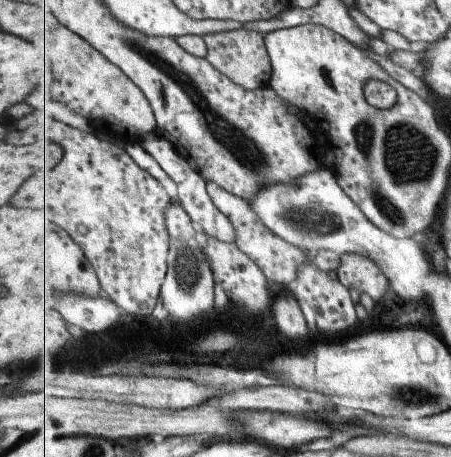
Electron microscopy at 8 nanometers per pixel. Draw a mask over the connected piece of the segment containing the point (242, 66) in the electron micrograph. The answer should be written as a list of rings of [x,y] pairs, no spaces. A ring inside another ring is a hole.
[[[242,28],[234,31],[214,33],[205,36],[204,40],[209,50],[207,59],[230,80],[250,90],[271,86],[273,66],[265,35],[258,31],[249,31],[246,28]]]

